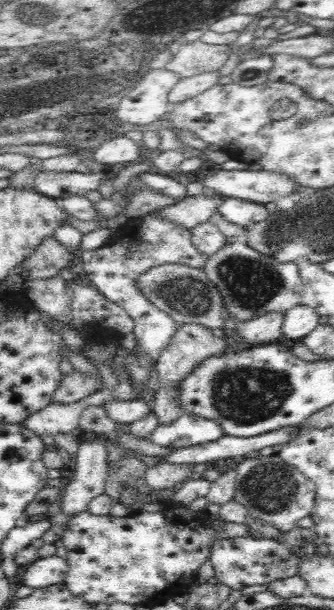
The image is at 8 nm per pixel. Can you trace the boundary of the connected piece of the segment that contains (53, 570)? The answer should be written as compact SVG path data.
M56 554L44 558L39 557L23 574L21 584L34 589L42 589L62 583L68 571L67 567L66 558L56 556Z

